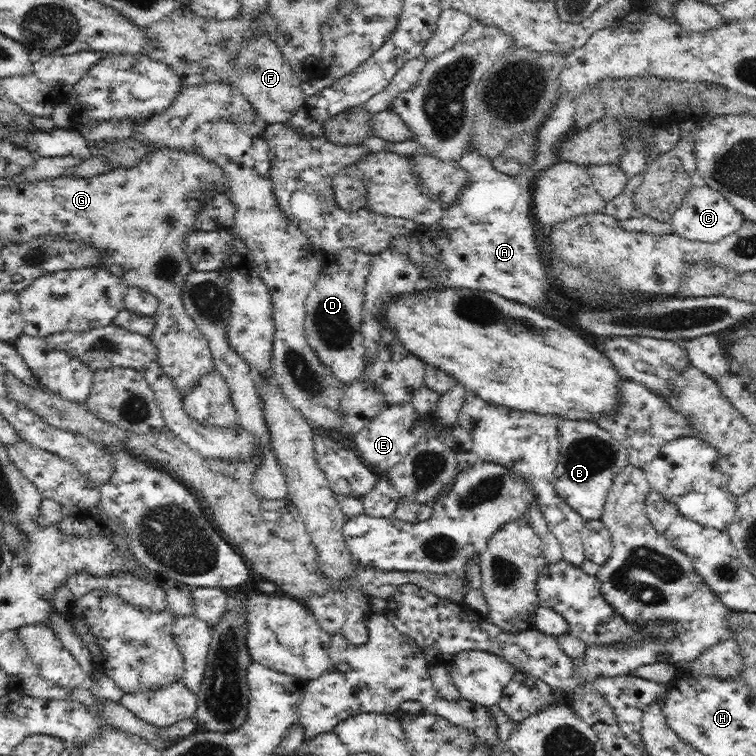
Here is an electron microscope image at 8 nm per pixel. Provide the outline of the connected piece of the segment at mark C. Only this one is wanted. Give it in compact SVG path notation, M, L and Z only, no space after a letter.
M690 185L690 190L682 205L673 214L671 224L673 232L683 238L698 240L699 242L718 242L728 234L736 232L746 218L741 212L736 211L727 199L708 185L697 188Z

